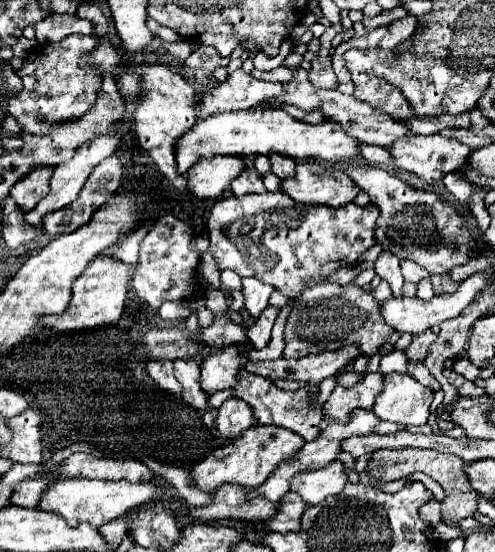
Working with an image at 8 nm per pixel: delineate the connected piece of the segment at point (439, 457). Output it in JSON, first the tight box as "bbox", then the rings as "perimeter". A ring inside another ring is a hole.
{"bbox":[367,449,477,523],"perimeter":[[[379,449],[371,455],[371,463],[367,467],[367,473],[371,473],[379,481],[397,481],[401,477],[407,477],[415,471],[421,471],[435,479],[443,489],[445,489],[445,499],[441,501],[441,515],[445,523],[457,523],[463,517],[471,517],[477,511],[477,493],[469,485],[467,473],[465,473],[465,463],[461,457],[453,453],[443,453],[437,449]]]}

